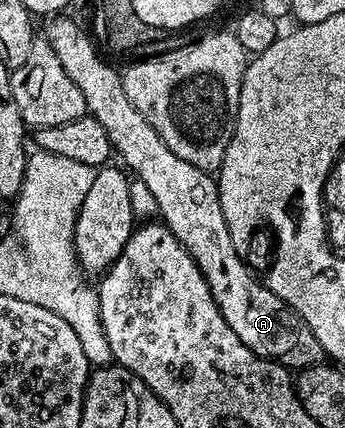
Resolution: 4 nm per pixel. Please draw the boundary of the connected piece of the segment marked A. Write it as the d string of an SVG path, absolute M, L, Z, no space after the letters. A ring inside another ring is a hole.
M55 16L48 21L51 23L45 31L47 43L61 60L61 66L73 84L77 84L81 96L85 96L87 114L95 118L101 128L105 128L111 149L120 158L118 161L134 175L137 182L139 177L140 184L151 193L163 225L173 232L173 236L177 236L189 256L193 256L197 268L201 268L209 284L209 292L213 292L213 300L221 316L225 316L225 324L233 328L233 333L241 339L245 348L257 356L286 366L292 372L320 365L325 355L309 324L305 324L296 310L278 298L260 279L258 282L251 275L252 267L237 252L233 236L229 236L229 224L225 224L225 212L221 212L216 175L169 152L165 140L157 136L153 124L149 124L149 120L145 120L145 116L133 108L129 96L125 96L122 73L118 69L115 71L102 58L104 55L97 49L88 31L86 34L73 19L63 17L67 16Z

